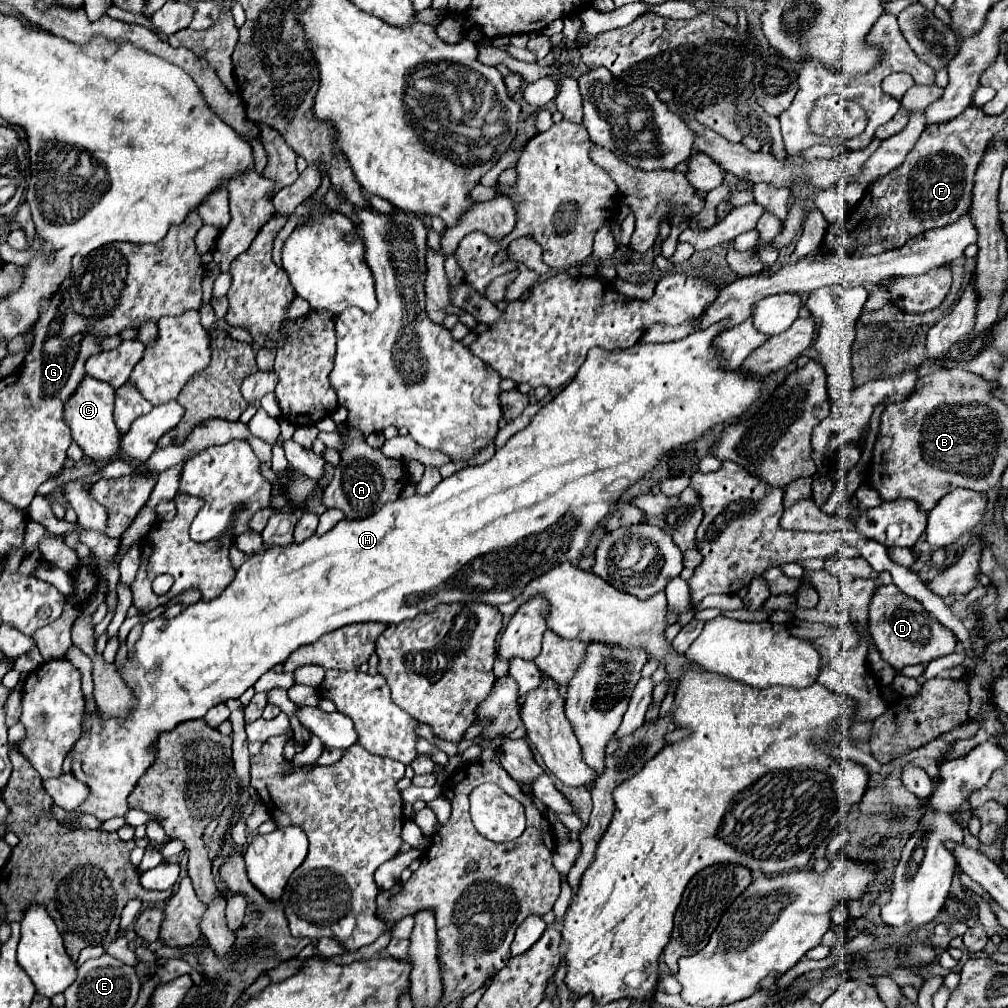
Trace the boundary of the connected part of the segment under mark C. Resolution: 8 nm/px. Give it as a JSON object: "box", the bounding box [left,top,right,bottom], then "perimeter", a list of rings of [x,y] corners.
{"box":[66,376,120,464],"perimeter":[[[84,376],[80,386],[66,402],[66,424],[72,430],[72,438],[92,462],[104,464],[118,454],[120,434],[116,430],[112,410],[114,410],[114,388],[106,386],[106,382],[94,380],[92,376]]]}

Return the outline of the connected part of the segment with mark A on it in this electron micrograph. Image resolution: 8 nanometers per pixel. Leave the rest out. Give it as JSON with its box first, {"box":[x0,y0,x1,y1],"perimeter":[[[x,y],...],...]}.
{"box":[324,426,408,520],"perimeter":[[[338,426],[338,434],[344,438],[344,448],[340,450],[340,462],[328,488],[324,490],[324,502],[328,508],[338,508],[348,520],[362,520],[376,514],[386,502],[396,500],[404,486],[408,484],[404,464],[398,458],[386,458],[380,450],[368,446],[360,430]]]}

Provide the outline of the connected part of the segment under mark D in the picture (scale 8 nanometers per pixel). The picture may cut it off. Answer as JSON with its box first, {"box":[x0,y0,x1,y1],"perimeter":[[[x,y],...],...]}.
{"box":[870,584,956,670],"perimeter":[[[894,584],[878,590],[870,604],[870,636],[882,660],[886,660],[894,670],[902,670],[910,664],[932,662],[940,656],[952,654],[956,648],[956,636],[936,622],[918,600],[908,598]]]}

